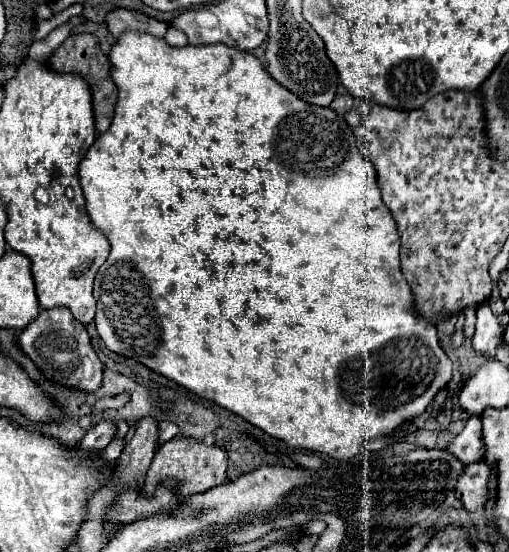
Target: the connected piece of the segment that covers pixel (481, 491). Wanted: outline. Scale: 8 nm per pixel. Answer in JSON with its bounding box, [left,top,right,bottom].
[455,461,491,513]

